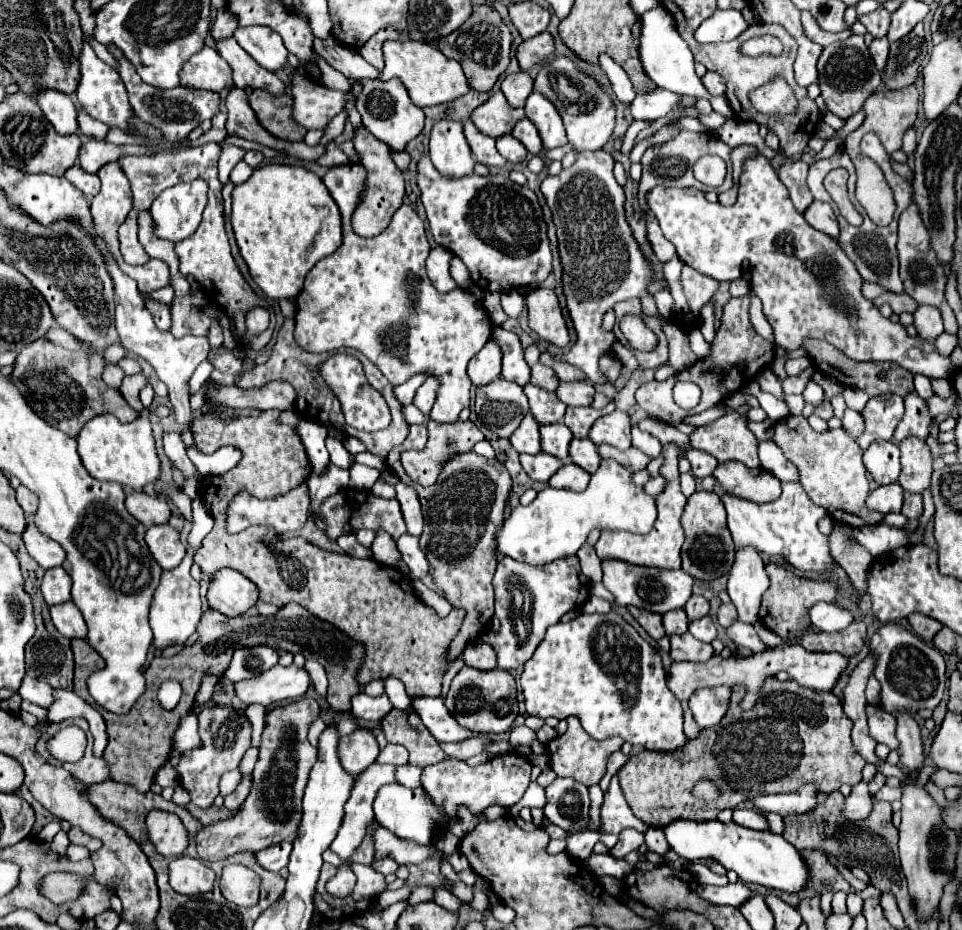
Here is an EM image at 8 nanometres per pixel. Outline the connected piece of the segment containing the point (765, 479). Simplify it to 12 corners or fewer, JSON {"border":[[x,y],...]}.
{"border":[[721,462],[713,476],[725,492],[773,502],[781,482],[763,468]]}

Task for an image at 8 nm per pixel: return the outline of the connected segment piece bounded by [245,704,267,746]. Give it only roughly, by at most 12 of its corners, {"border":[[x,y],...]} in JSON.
{"border":[[251,704],[245,710],[253,724],[251,746],[261,744],[265,706]]}

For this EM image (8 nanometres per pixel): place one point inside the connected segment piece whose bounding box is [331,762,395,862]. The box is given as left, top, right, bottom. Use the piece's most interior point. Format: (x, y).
(358, 813)

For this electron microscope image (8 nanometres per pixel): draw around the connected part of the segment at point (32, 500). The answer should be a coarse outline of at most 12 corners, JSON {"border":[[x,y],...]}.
{"border":[[25,486],[17,488],[17,502],[29,518],[37,510],[37,496]]}

